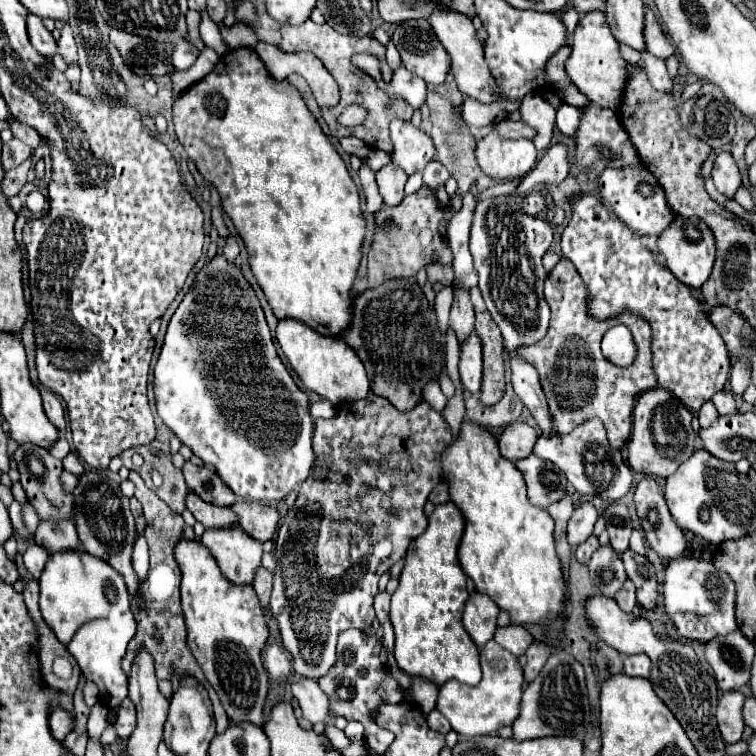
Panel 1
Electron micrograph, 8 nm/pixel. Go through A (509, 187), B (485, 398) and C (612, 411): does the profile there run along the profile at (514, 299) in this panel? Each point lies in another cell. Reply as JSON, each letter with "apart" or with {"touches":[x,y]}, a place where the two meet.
{"A":{"touches":[495,196]},"B":{"touches":[492,318]},"C":{"touches":[533,363]}}

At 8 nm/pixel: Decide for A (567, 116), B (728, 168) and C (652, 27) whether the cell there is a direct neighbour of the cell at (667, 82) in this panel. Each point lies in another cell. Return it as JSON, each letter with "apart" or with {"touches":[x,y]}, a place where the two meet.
{"A":"apart","B":"apart","C":{"touches":[655,55]}}

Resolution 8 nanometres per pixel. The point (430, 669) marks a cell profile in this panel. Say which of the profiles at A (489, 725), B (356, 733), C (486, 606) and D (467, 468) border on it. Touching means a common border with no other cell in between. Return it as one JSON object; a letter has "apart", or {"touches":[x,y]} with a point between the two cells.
{"A":{"touches":[468,684]},"B":"apart","C":{"touches":[465,627]},"D":{"touches":[461,536]}}

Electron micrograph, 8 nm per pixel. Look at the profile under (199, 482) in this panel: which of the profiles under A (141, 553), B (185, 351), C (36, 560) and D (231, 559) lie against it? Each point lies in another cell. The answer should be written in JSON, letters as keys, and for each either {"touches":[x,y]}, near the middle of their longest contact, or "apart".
{"A":"apart","B":{"touches":[222,480]},"C":"apart","D":"apart"}

